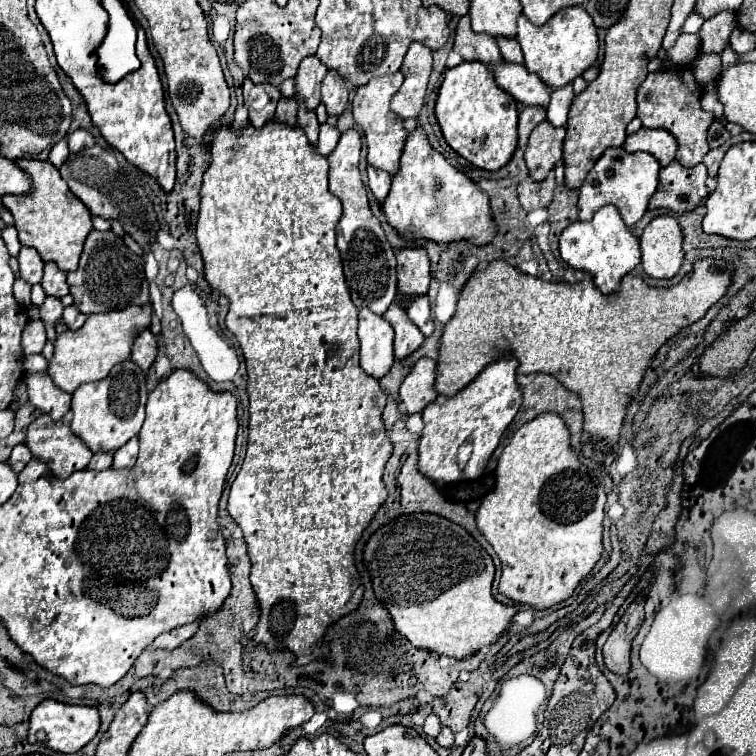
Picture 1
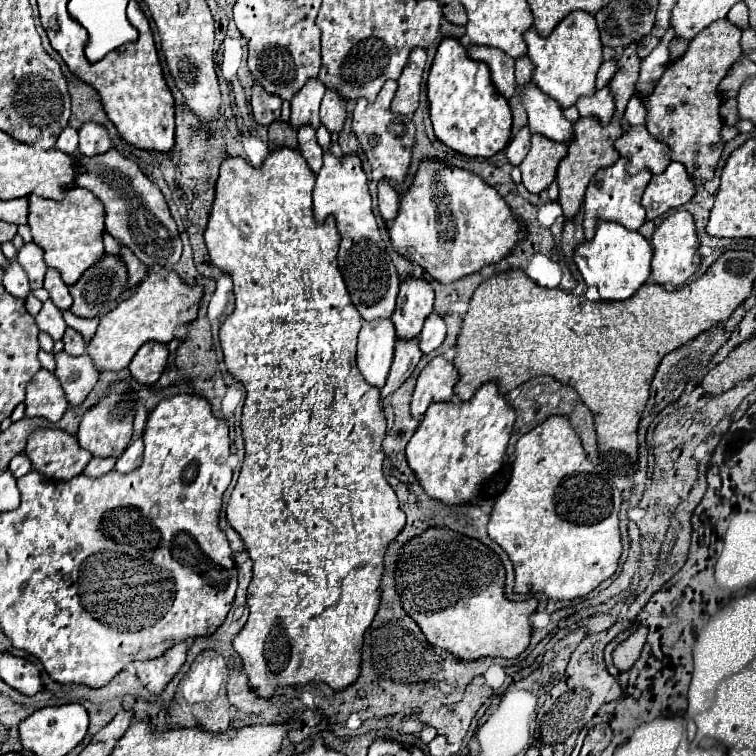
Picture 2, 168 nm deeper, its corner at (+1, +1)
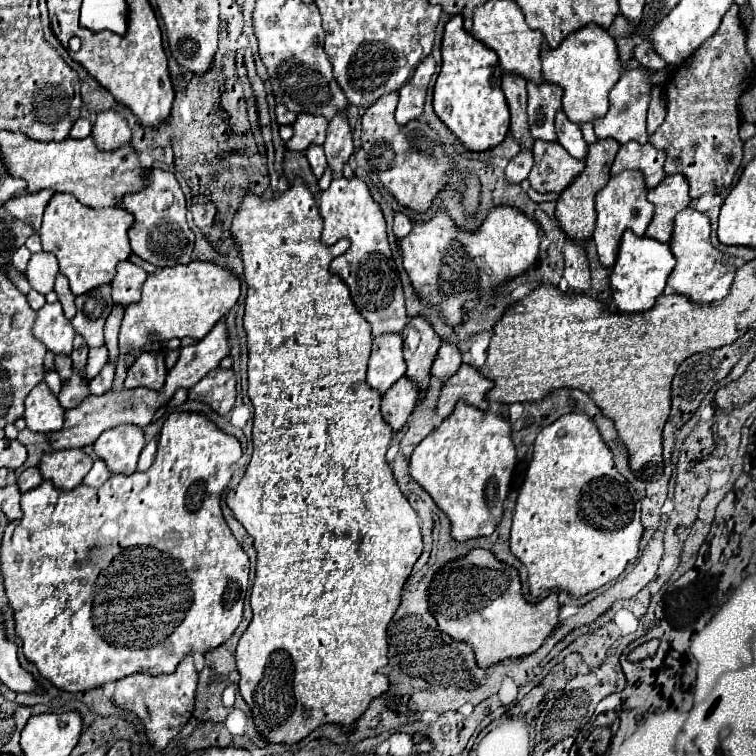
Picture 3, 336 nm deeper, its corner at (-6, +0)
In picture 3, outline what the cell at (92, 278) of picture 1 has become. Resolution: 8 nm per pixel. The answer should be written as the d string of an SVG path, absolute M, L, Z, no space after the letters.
M105 285L91 293L83 293L75 299L75 305L77 315L71 321L75 333L81 335L89 347L103 347L103 325L113 309L111 287Z

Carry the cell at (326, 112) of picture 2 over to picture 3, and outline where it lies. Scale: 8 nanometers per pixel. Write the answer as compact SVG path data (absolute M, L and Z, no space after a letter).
M337 115L329 123L323 149L325 149L325 157L327 157L327 167L333 171L333 177L341 177L343 167L353 153L351 129L349 129L345 115Z

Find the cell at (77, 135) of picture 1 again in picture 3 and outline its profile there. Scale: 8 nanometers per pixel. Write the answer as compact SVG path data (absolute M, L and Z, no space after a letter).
M109 109L97 115L91 135L95 137L97 147L101 151L113 151L131 141L129 123L115 109Z

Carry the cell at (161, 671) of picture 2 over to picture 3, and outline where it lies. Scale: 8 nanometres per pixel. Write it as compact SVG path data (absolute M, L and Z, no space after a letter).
M189 655L181 661L181 667L177 667L177 671L171 675L149 677L145 673L135 673L117 681L111 701L123 711L131 711L141 721L151 747L155 751L163 751L169 745L169 741L175 739L191 719L191 713L195 709L195 689L197 669L193 665L193 657Z

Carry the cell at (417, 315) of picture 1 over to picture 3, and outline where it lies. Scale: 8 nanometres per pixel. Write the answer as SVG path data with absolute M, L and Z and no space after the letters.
M443 343L441 353L437 353L437 361L433 361L433 375L445 383L449 377L453 377L457 373L459 367L461 367L459 349L455 345Z

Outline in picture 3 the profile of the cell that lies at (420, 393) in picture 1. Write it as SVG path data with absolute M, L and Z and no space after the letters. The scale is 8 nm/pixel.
M461 365L459 373L453 375L441 389L437 415L441 419L449 417L457 405L457 401L467 401L469 405L475 405L477 409L487 411L487 393L493 389L493 381L483 377L479 369L471 365Z

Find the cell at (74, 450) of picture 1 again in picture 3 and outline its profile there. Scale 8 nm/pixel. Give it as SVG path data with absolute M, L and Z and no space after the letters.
M63 449L45 455L39 463L39 471L45 481L51 481L61 491L71 491L83 483L93 459L81 449Z

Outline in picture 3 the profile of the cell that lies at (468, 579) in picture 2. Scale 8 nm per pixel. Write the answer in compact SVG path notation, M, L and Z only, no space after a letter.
M473 549L473 551L469 551L467 557L449 563L435 577L435 581L431 585L431 609L433 609L433 615L437 617L439 629L443 633L449 633L457 641L471 643L475 649L475 657L477 657L479 667L487 669L499 661L505 661L511 657L525 657L525 655L535 653L543 645L543 641L557 629L561 607L559 607L557 593L547 595L541 601L541 605L527 603L521 593L521 581L519 581L517 569L507 565L507 571L505 571L505 563L497 561L487 549Z

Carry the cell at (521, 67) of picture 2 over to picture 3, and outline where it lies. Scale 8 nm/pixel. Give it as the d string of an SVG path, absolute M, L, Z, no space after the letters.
M541 83L527 85L529 91L529 125L535 139L557 141L555 115L561 111L563 89L557 85Z

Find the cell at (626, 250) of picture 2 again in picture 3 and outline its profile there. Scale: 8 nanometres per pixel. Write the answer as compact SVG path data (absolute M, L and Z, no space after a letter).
M627 231L621 239L621 247L617 253L617 261L611 269L611 291L613 299L617 301L619 309L625 313L643 313L649 311L657 297L663 293L669 273L675 269L675 257L667 243L661 243L657 239L649 237L635 237L631 231Z

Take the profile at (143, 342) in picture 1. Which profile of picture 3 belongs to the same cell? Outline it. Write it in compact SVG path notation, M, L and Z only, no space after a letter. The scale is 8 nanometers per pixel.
M143 353L127 373L124 386L127 389L149 387L153 391L161 391L165 385L167 369L163 353Z

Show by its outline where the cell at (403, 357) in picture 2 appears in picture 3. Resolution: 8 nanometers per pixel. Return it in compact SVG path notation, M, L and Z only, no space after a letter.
M401 377L401 381L393 385L389 393L383 395L381 413L383 419L393 427L393 433L403 429L403 425L407 423L409 415L415 409L415 403L417 403L417 393L413 393L413 385L409 385L405 377Z

